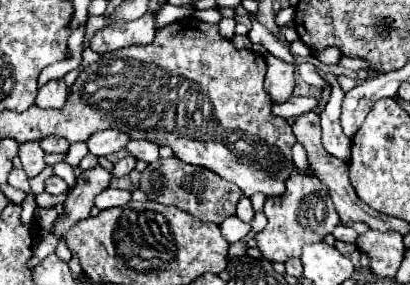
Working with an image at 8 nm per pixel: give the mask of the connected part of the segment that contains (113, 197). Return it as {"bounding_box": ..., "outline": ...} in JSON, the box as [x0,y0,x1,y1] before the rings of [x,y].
{"bounding_box":[95,189,131,209],"outline":[[[105,189],[103,193],[97,195],[95,199],[95,207],[97,209],[111,209],[111,207],[121,207],[125,203],[131,201],[131,191],[123,191],[123,189]]]}

